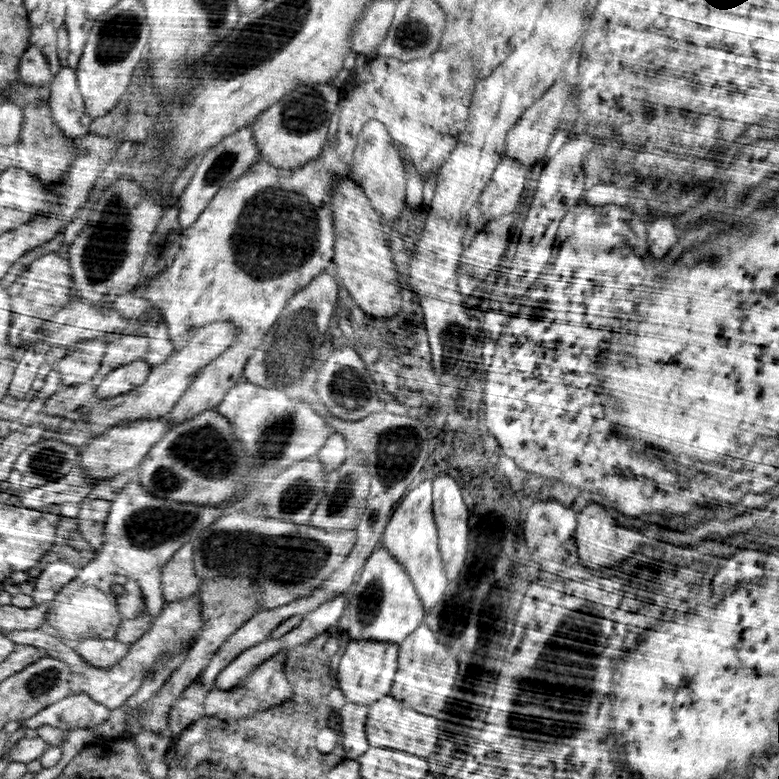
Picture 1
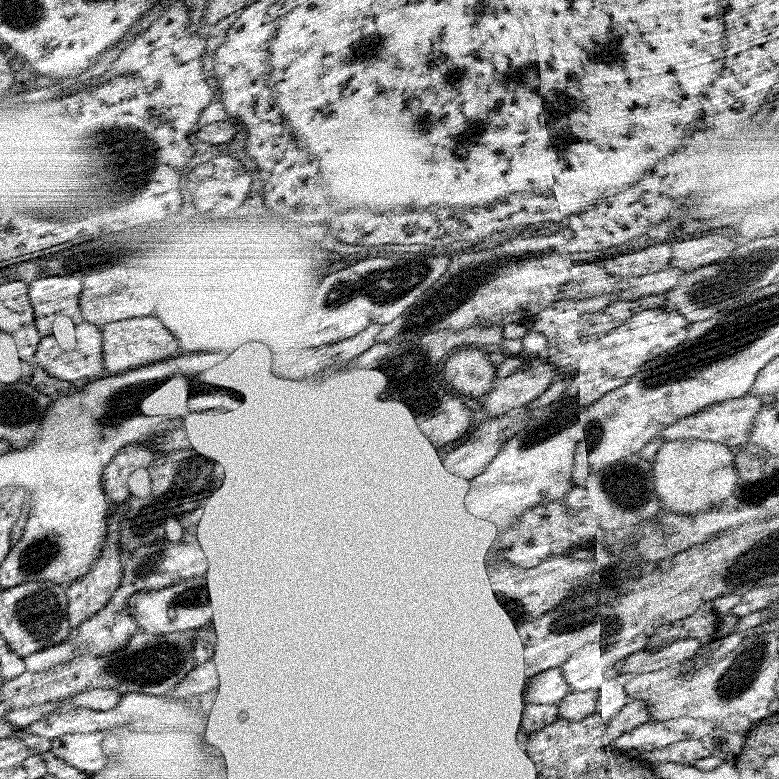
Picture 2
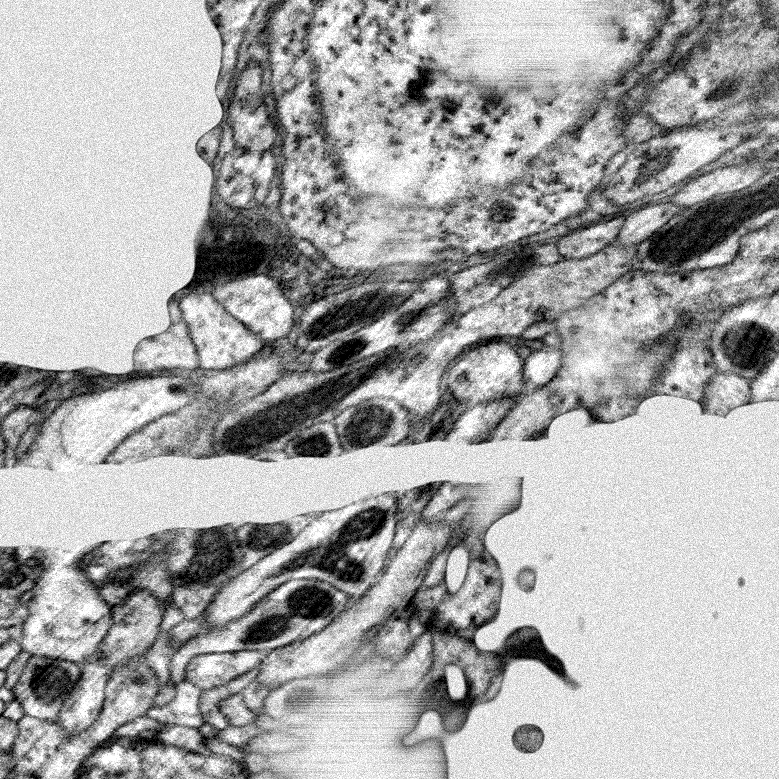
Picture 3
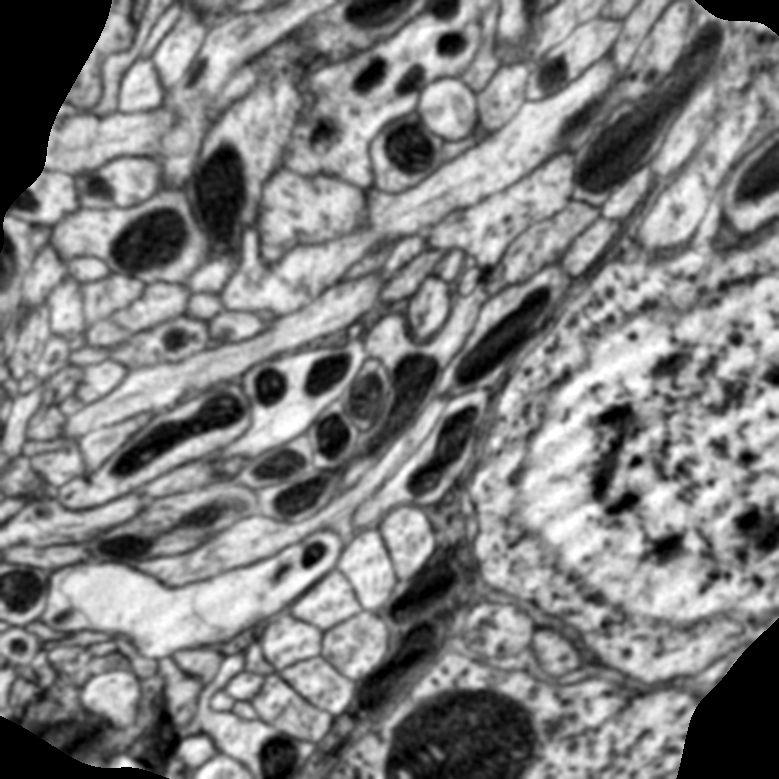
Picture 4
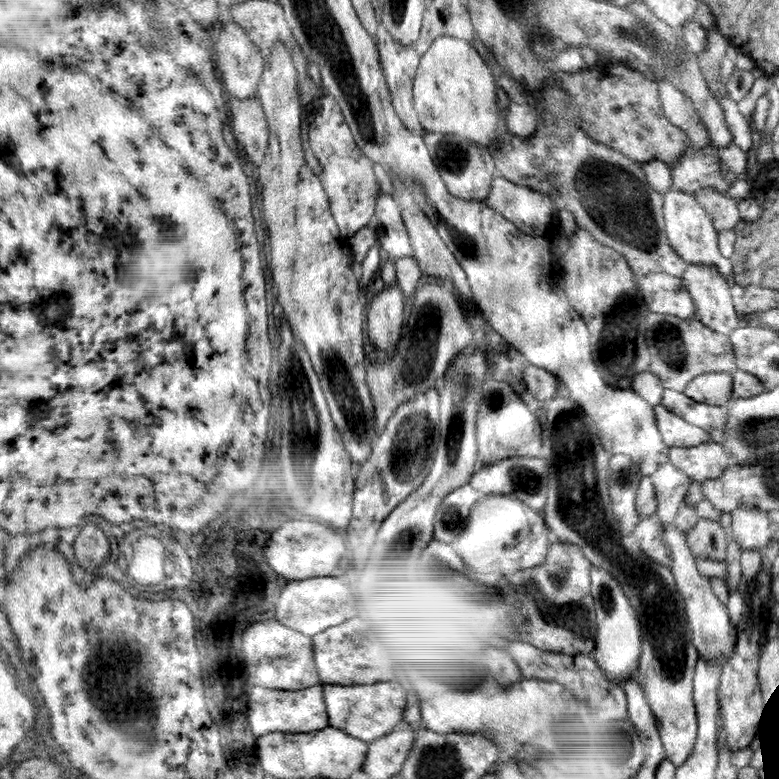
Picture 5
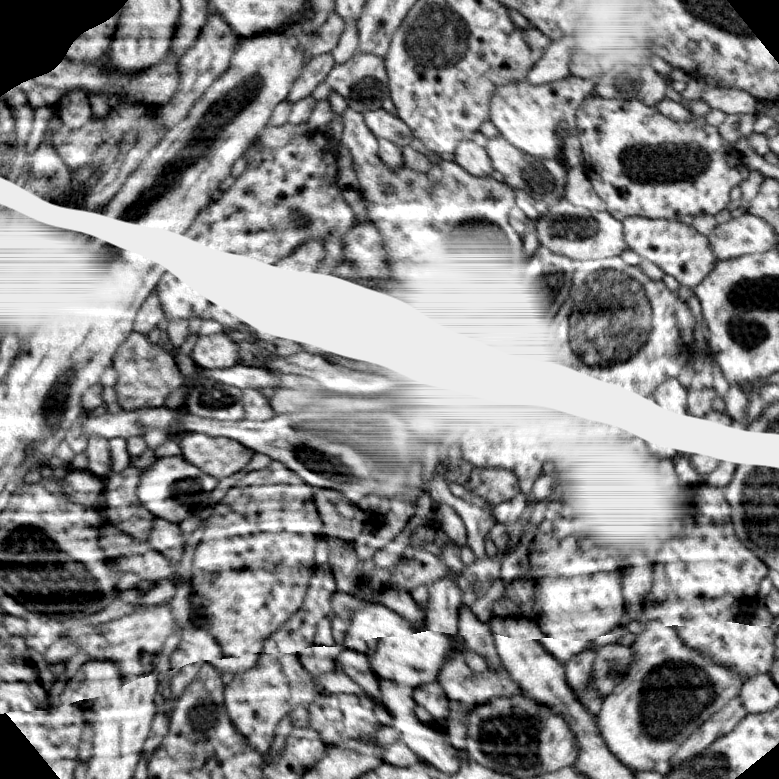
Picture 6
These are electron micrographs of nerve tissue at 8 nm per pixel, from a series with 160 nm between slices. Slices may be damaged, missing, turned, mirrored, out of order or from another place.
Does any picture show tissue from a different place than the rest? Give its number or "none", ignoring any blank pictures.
6

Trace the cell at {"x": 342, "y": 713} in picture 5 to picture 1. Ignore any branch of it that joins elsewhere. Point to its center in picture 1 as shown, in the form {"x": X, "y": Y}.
{"x": 366, "y": 671}

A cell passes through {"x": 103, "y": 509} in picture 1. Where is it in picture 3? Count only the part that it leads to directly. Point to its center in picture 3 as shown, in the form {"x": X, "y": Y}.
{"x": 207, "y": 708}

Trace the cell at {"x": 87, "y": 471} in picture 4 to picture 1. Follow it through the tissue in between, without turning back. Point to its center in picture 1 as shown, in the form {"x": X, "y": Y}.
{"x": 52, "y": 577}

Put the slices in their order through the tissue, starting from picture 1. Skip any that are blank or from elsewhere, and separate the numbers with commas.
1, 3, 4, 2, 5

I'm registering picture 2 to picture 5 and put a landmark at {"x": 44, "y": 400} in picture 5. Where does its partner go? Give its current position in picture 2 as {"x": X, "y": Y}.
{"x": 371, "y": 22}

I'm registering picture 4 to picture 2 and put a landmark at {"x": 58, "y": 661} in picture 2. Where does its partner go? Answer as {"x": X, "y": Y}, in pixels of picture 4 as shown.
{"x": 0, "y": 564}

